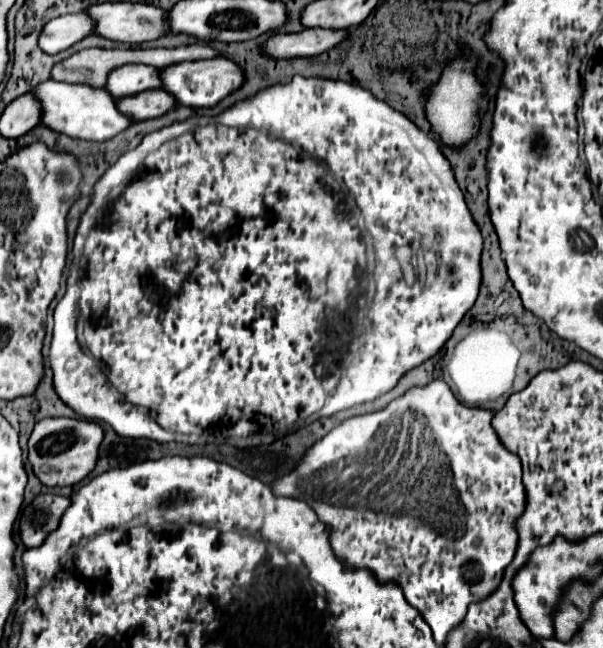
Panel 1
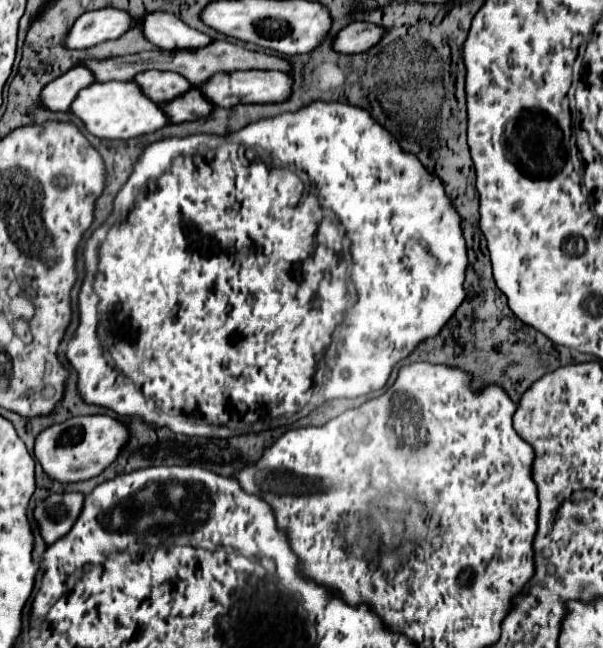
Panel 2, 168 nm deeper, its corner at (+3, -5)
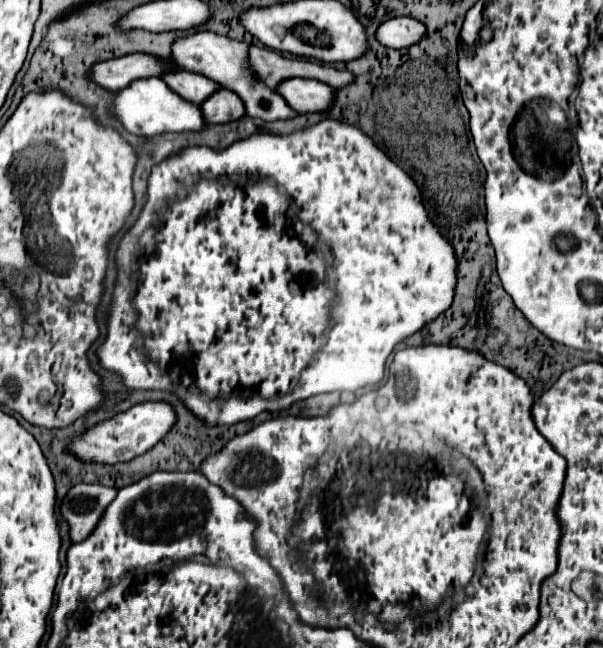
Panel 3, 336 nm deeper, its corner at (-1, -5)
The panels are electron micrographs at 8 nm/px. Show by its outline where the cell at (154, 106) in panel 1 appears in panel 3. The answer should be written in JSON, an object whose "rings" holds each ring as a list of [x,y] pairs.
{"rings":[[[230,89],[214,91],[206,101],[200,103],[200,111],[206,123],[228,123],[246,113],[240,97]]]}

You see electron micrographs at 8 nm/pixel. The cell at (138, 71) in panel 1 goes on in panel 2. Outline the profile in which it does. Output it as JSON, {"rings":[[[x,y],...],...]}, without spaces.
{"rings":[[[144,71],[138,73],[134,79],[142,87],[142,91],[156,103],[168,103],[184,95],[192,87],[188,79],[170,71]]]}

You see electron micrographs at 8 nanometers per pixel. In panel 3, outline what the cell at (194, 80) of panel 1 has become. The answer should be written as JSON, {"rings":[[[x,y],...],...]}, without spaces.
{"rings":[[[284,79],[274,89],[282,99],[296,111],[296,113],[316,113],[326,111],[328,105],[332,105],[332,93],[336,89],[314,81],[314,79]]]}

